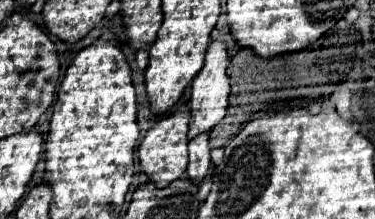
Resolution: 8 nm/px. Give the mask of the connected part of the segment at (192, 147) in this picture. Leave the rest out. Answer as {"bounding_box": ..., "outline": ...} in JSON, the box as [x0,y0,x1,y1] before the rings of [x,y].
{"bounding_box":[187,135,211,183],"outline":[[[199,135],[197,139],[189,141],[189,167],[187,167],[187,179],[193,183],[201,183],[207,175],[211,157],[209,157],[209,135]]]}

